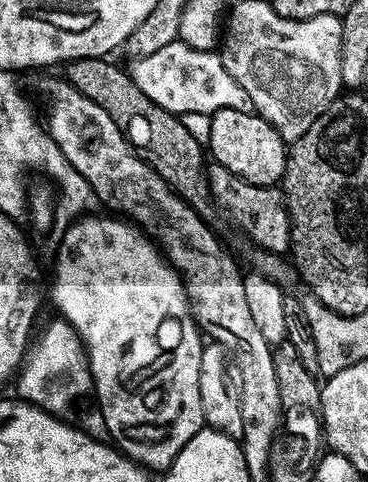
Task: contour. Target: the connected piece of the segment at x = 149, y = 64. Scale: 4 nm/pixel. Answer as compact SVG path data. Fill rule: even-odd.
M178 41L163 45L159 53L143 55L134 58L132 62L131 74L135 85L139 85L139 89L143 89L143 93L147 93L151 101L155 101L155 105L167 109L172 115L199 113L212 116L213 112L224 107L253 111L253 102L247 97L239 81L235 81L235 77L227 73L217 51L191 49L191 45Z

